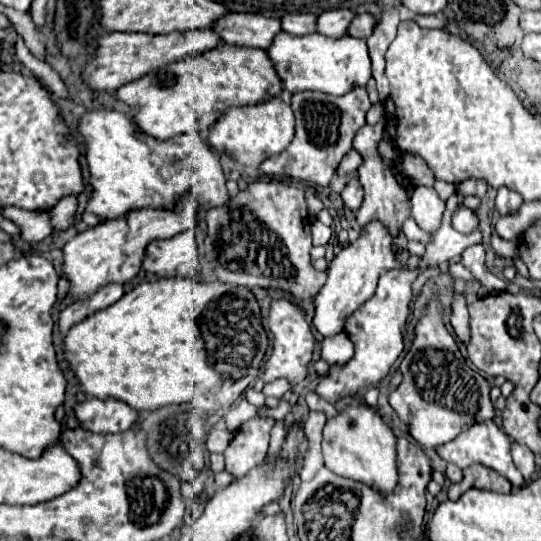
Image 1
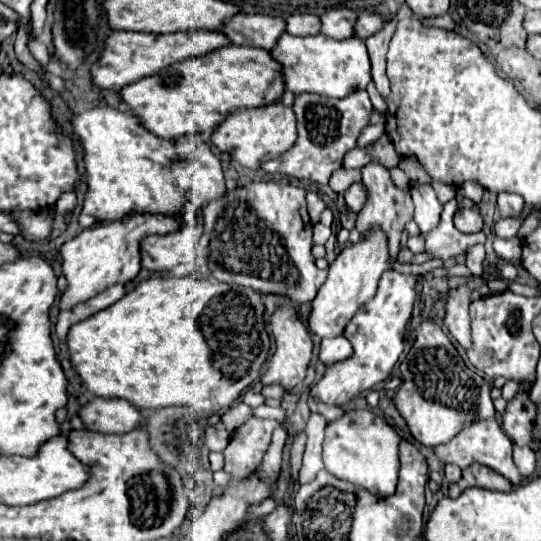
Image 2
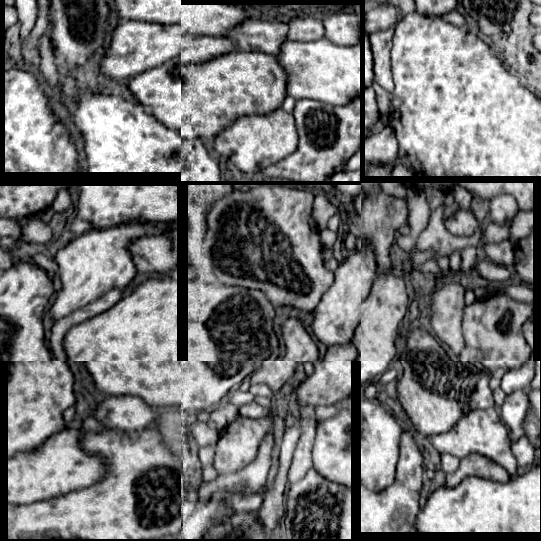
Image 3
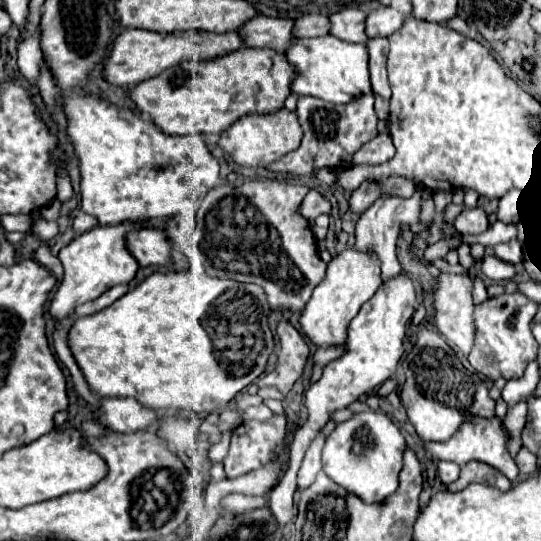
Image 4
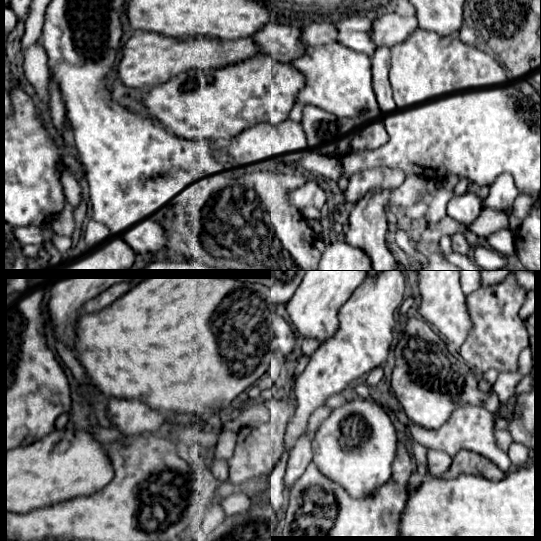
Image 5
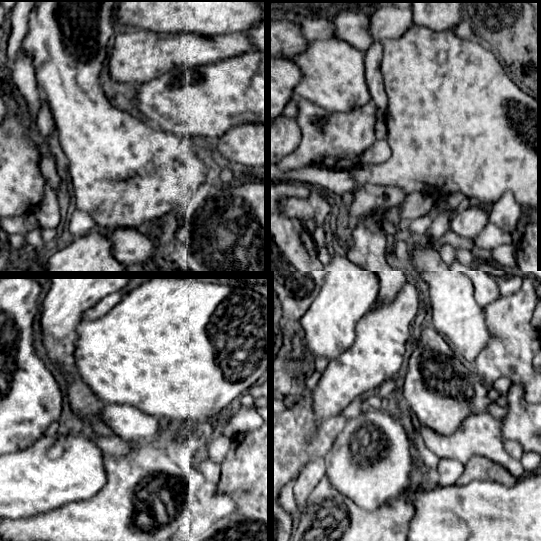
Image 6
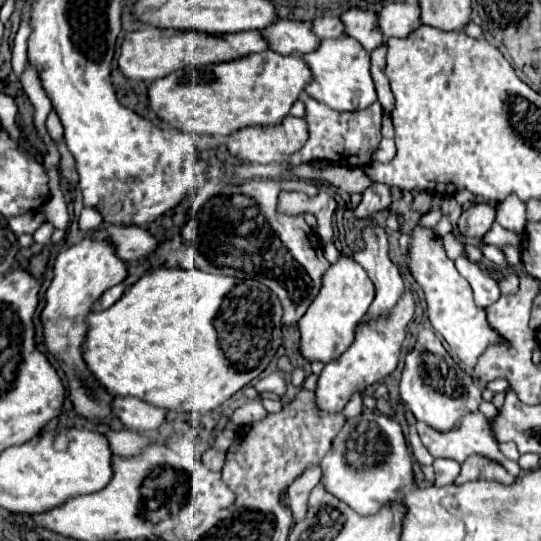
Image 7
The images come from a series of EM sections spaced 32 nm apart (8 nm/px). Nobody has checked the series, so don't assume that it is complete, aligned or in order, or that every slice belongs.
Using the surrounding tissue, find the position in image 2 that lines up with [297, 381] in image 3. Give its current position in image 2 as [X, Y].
[307, 383]

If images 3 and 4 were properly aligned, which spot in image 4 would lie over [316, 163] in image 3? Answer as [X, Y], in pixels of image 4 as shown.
[318, 159]

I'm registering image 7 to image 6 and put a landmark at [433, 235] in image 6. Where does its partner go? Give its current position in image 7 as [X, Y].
[438, 233]

